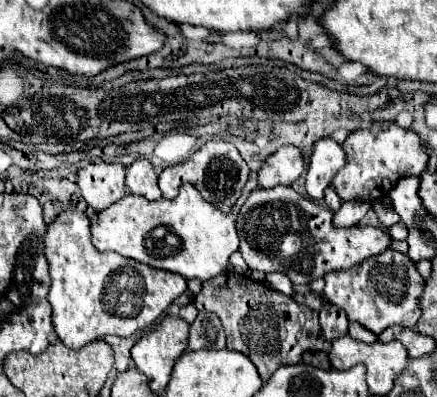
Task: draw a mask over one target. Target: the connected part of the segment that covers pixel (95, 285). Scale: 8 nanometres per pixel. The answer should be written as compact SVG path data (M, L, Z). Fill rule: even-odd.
M65 211L61 213L47 229L45 237L45 253L51 269L51 289L49 289L49 303L53 309L53 325L57 337L71 349L81 349L89 341L95 341L103 335L121 335L129 337L145 327L149 327L167 307L187 291L185 277L143 265L135 259L127 259L115 251L97 251L91 243L91 221L81 211Z

